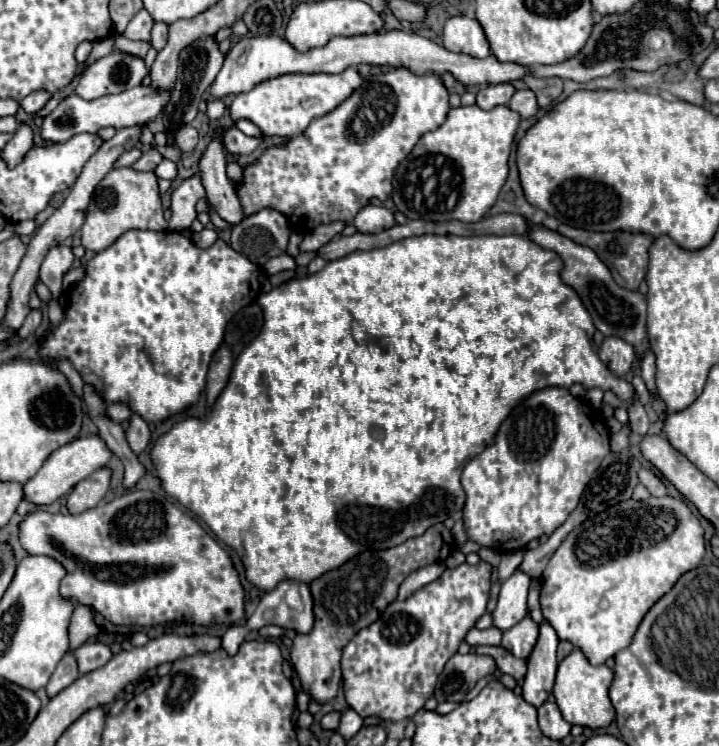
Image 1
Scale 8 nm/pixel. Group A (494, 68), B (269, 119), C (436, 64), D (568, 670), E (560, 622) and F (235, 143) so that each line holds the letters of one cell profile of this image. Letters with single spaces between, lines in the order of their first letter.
A C
B
D
E
F

